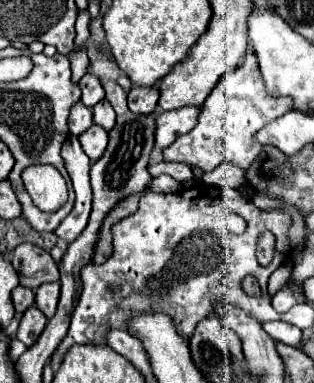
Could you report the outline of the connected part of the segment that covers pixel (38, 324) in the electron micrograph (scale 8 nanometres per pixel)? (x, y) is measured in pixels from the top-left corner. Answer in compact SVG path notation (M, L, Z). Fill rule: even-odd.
M32 305L28 311L24 311L16 337L18 337L26 347L34 345L36 339L40 337L40 333L44 331L44 327L46 327L46 321L48 321L48 319L44 317L44 313L42 313L36 305Z

